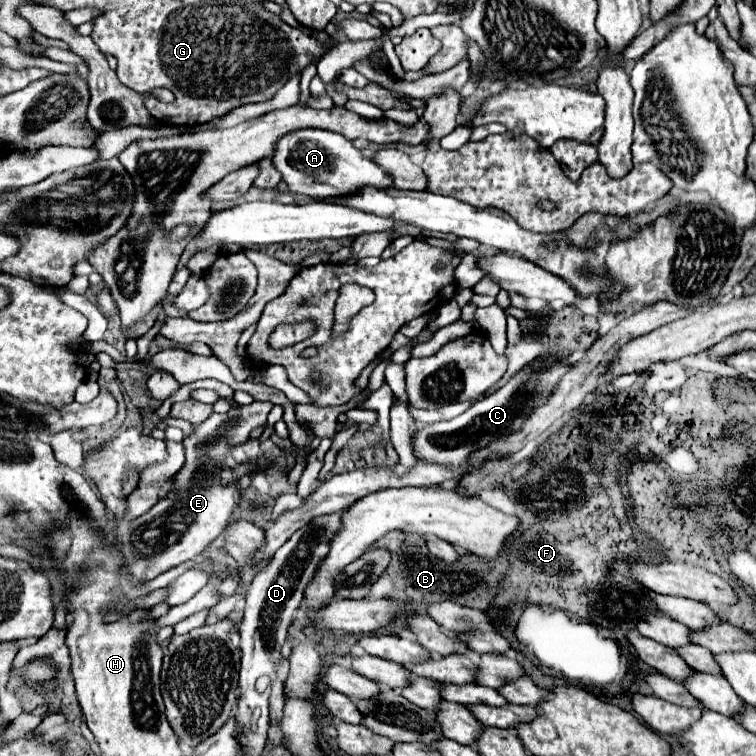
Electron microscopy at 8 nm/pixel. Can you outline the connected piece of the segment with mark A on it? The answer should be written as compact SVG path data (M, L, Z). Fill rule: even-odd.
M300 129L282 135L282 139L276 141L272 163L282 173L282 179L292 193L320 201L354 193L362 185L374 185L380 189L392 185L392 177L386 171L376 167L372 159L364 157L346 137L332 131Z

